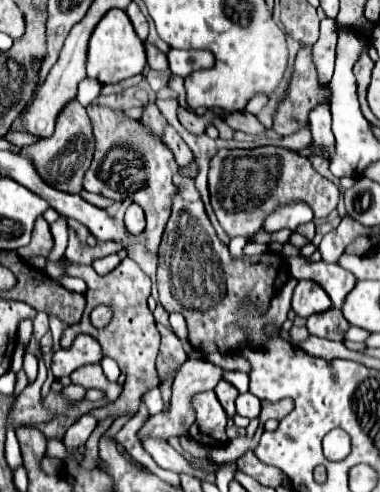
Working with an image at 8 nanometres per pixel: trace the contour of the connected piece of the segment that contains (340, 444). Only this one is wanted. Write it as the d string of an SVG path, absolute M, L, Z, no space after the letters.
M333 429L322 440L322 449L327 459L345 459L351 453L349 437L343 429Z

